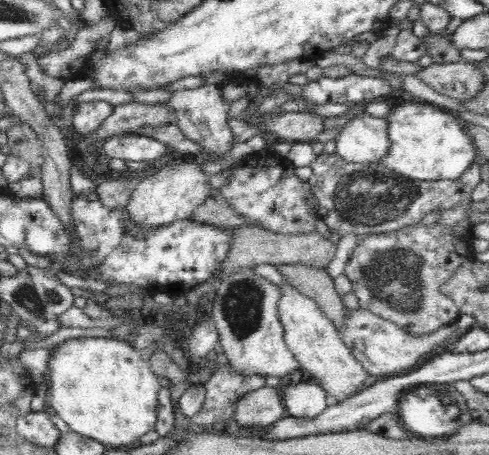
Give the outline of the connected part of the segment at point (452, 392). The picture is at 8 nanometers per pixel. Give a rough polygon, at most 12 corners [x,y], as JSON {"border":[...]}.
{"border":[[413,388],[398,419],[412,436],[448,437],[472,422],[453,388]]}

